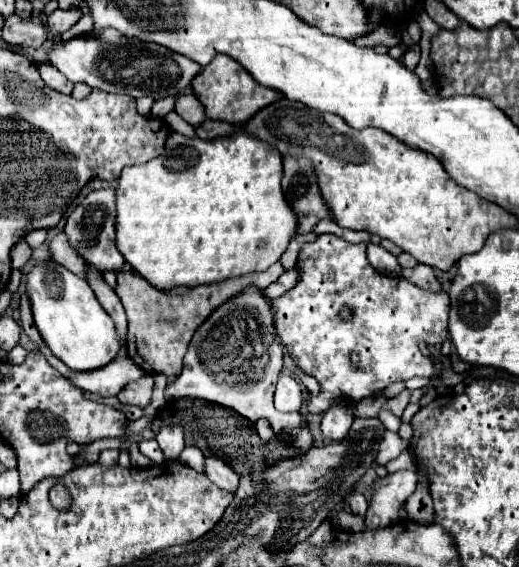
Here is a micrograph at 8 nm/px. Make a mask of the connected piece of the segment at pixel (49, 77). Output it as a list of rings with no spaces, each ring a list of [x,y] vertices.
[[[36,63],[36,69],[38,69],[42,81],[44,81],[48,87],[52,87],[52,89],[56,89],[56,91],[60,91],[60,93],[68,93],[68,95],[70,95],[74,83],[66,81],[66,77],[64,77],[58,69],[54,69],[50,63]]]

